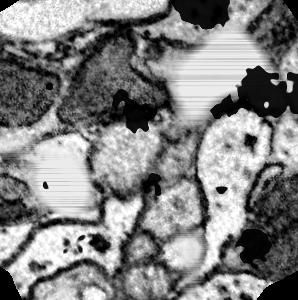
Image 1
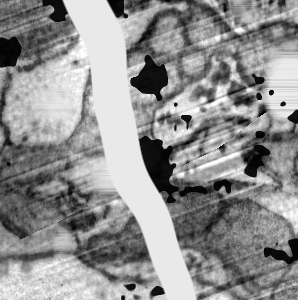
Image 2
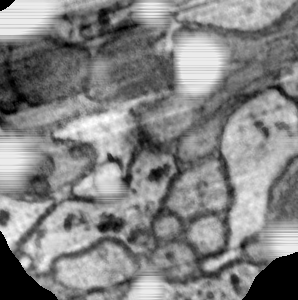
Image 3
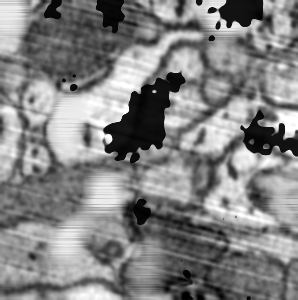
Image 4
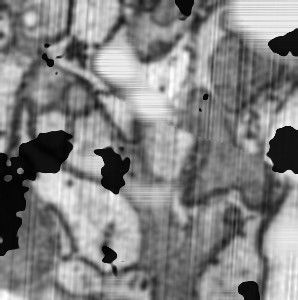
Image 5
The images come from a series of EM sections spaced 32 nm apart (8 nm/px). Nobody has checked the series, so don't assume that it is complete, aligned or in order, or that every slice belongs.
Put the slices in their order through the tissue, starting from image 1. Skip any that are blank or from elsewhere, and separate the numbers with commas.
1, 5, 4, 3, 2

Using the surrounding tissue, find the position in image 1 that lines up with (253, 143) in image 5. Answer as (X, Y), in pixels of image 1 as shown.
(74, 44)

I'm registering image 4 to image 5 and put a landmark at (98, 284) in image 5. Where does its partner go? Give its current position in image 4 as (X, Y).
(35, 122)

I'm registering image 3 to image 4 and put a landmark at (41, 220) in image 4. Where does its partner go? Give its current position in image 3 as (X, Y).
(261, 30)

